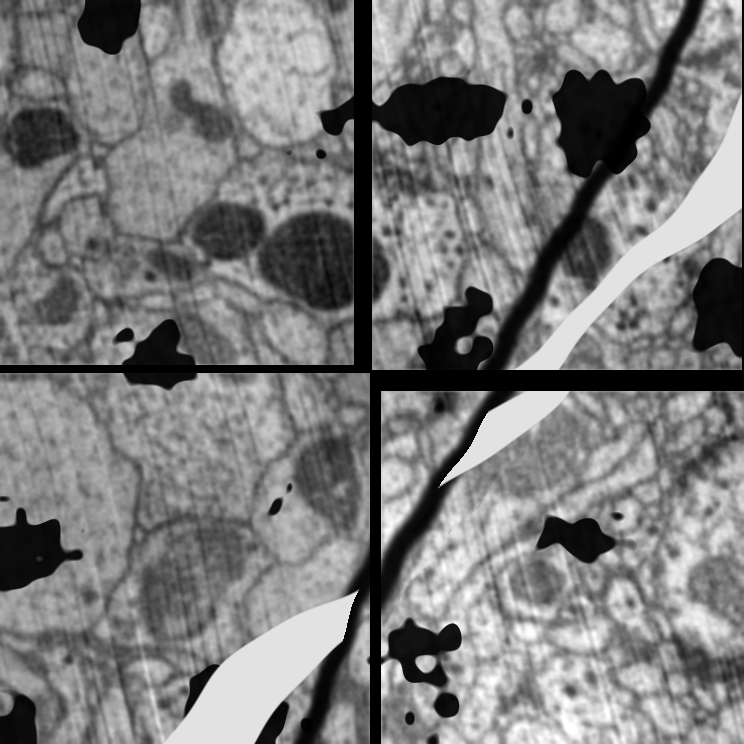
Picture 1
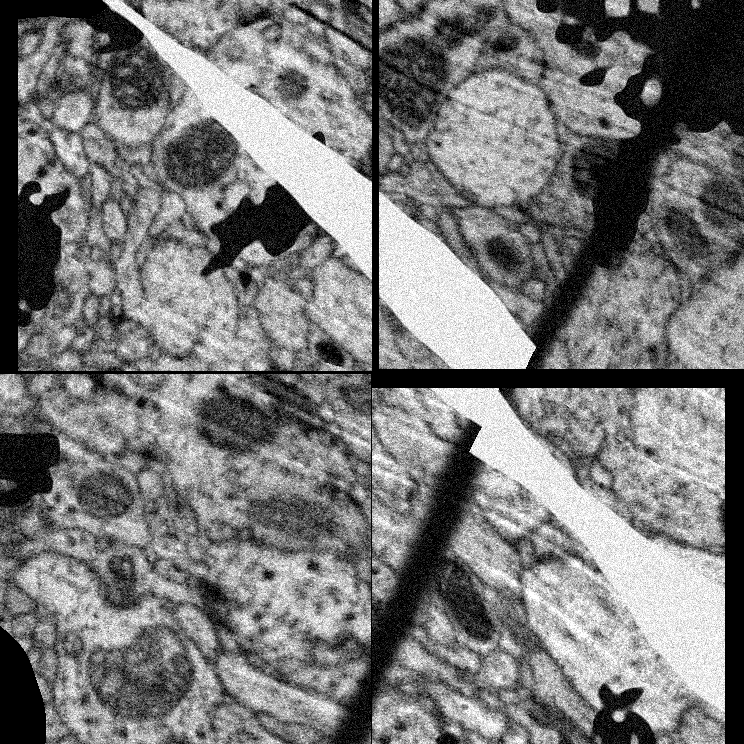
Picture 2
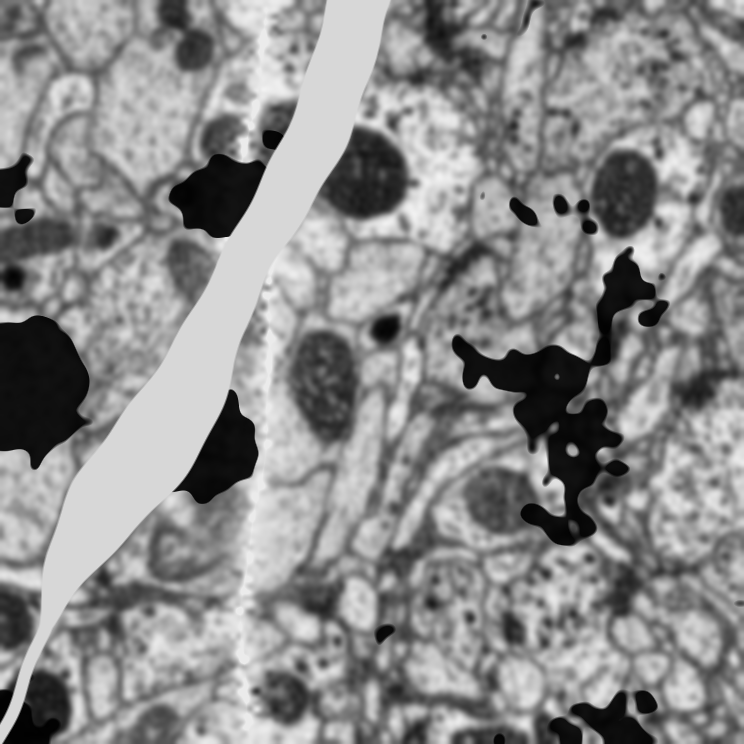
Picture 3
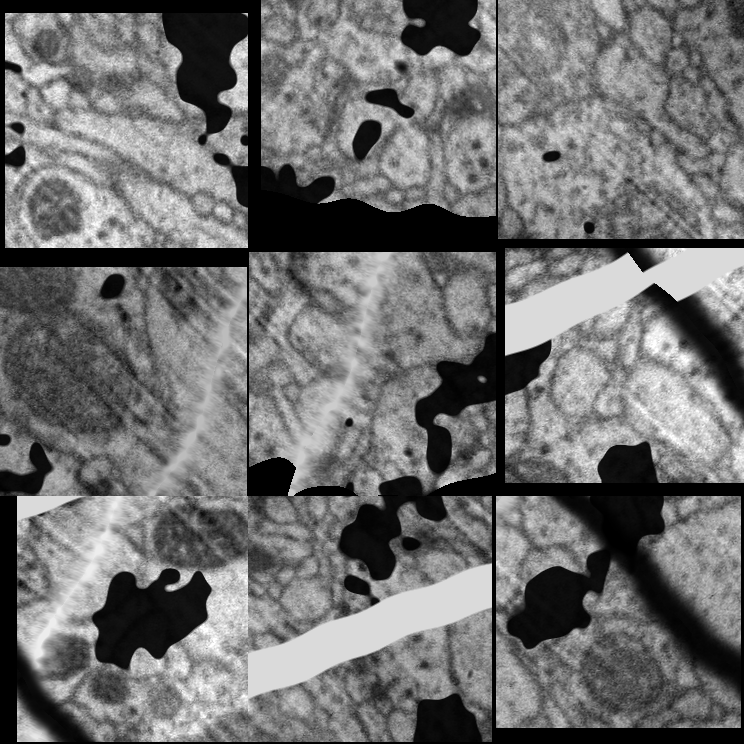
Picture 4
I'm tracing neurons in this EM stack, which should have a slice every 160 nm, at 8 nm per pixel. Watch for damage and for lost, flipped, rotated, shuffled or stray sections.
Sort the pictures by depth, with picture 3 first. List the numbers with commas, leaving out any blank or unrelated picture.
3, 1, 4, 2

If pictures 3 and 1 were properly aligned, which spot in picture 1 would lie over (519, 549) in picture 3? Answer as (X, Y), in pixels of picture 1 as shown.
(555, 628)

